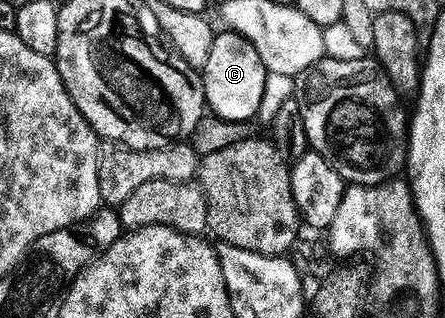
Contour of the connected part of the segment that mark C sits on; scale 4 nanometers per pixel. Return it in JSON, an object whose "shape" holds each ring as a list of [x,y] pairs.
{"shape":[[[223,31],[214,40],[209,60],[202,72],[205,103],[211,113],[228,122],[253,121],[262,104],[267,71],[257,48],[235,31]]]}

